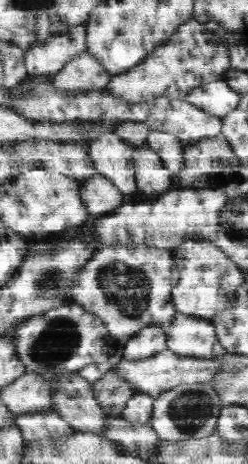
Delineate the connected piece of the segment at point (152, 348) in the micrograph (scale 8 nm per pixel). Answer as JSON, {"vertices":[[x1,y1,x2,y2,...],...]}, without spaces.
{"vertices":[[154,326,142,329,135,337,126,343,124,360,138,361,144,359,144,355,156,355,167,348,167,335,162,328]]}

